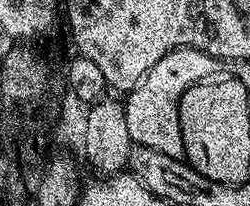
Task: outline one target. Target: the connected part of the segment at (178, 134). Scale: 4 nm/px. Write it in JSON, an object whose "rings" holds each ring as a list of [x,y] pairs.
{"rings":[[[183,46],[166,52],[166,56],[162,56],[154,68],[147,70],[140,83],[133,90],[127,91],[123,99],[126,129],[130,132],[133,144],[150,148],[162,156],[183,158],[180,97],[194,84],[215,79],[218,74],[216,66],[217,59],[198,48]]]}

